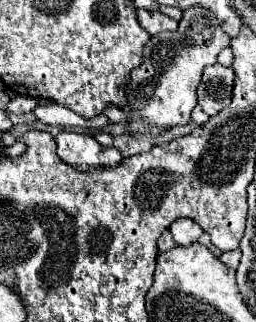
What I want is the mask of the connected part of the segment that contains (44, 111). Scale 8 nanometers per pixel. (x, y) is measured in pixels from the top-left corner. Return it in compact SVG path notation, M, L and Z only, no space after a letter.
M39 105L35 111L35 117L43 123L61 125L61 127L77 127L81 123L81 117L73 111L61 107L61 105Z

